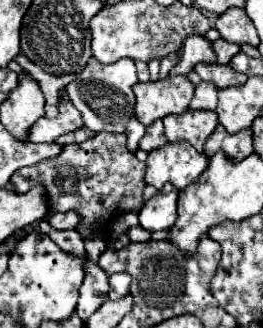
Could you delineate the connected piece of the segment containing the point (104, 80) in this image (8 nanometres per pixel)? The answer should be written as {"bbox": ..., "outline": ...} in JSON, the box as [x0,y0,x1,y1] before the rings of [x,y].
{"bbox":[66,57,138,133],"outline":[[[94,57],[88,61],[88,67],[78,75],[76,81],[72,81],[66,89],[70,101],[74,107],[82,113],[84,127],[92,131],[110,131],[110,133],[122,133],[128,125],[128,119],[134,117],[134,91],[132,87],[138,83],[136,67],[132,59],[120,59],[112,65],[102,65]]]}

